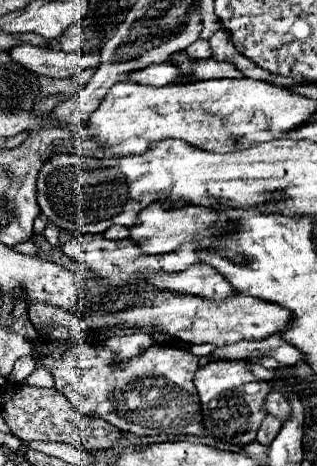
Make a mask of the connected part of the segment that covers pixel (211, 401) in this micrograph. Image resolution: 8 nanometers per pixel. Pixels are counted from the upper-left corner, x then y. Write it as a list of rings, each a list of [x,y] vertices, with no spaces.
[[[209,361],[195,373],[193,383],[201,399],[201,409],[205,417],[203,425],[211,429],[211,435],[215,439],[221,439],[221,443],[237,447],[255,441],[257,429],[265,417],[263,401],[265,395],[271,391],[269,383],[257,381],[249,373],[245,361]]]

